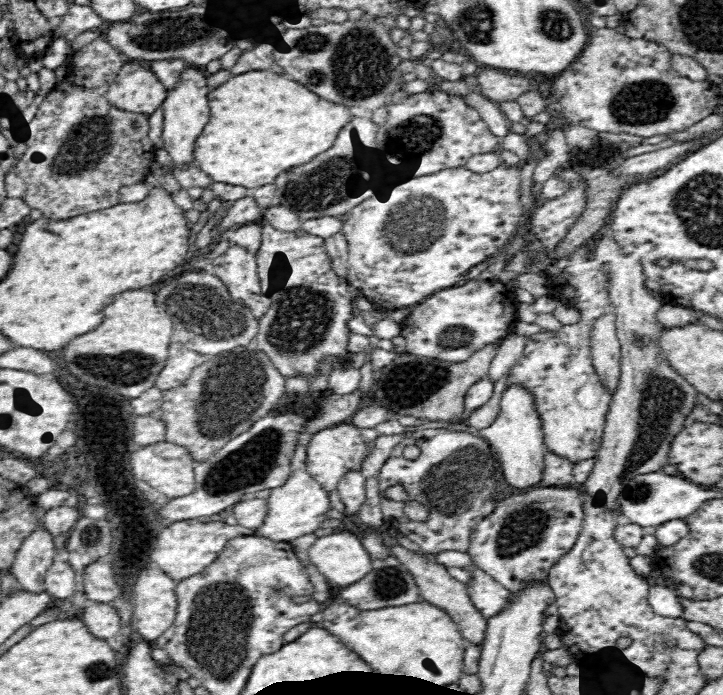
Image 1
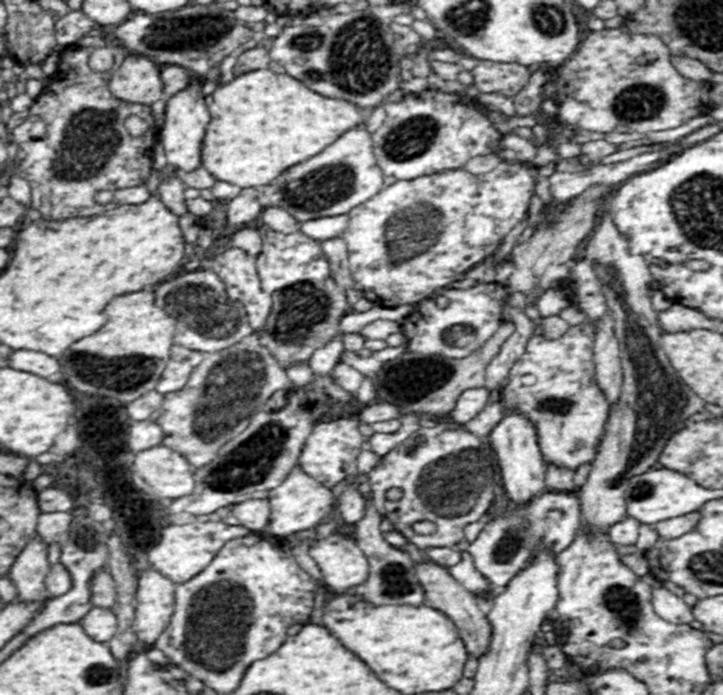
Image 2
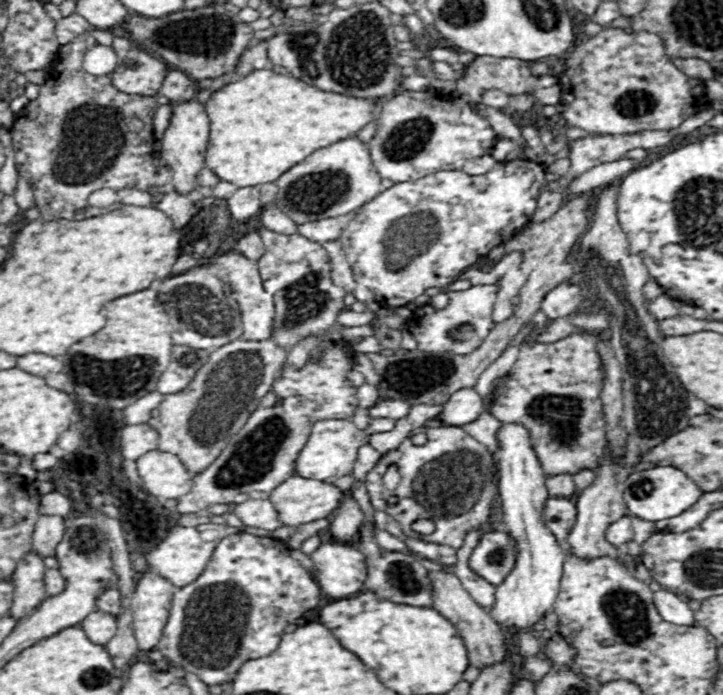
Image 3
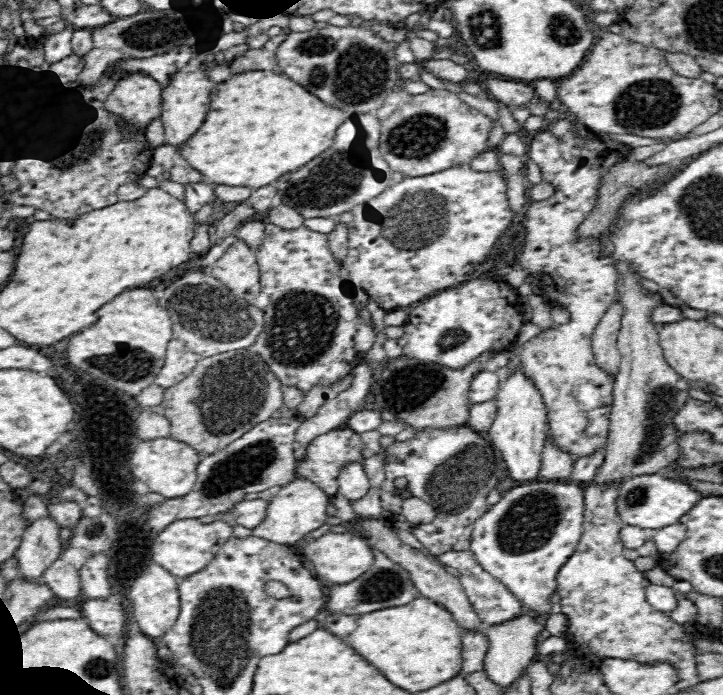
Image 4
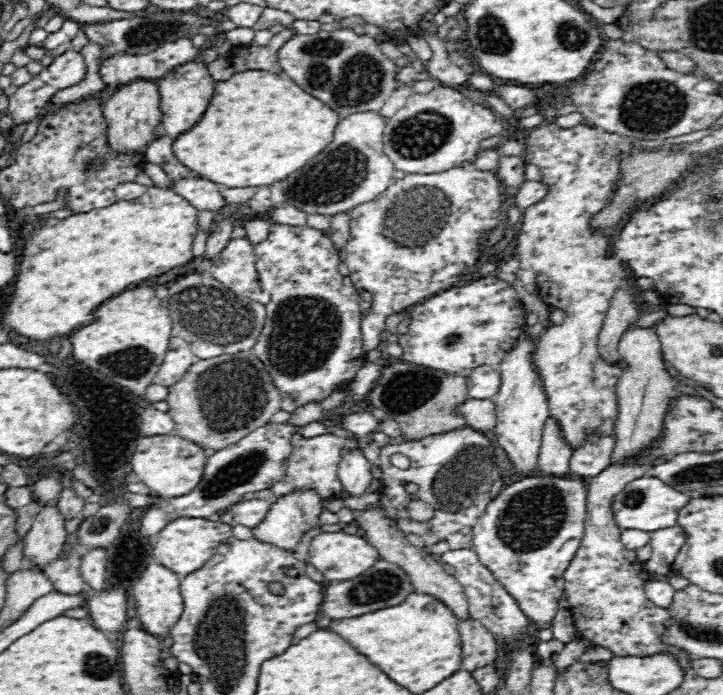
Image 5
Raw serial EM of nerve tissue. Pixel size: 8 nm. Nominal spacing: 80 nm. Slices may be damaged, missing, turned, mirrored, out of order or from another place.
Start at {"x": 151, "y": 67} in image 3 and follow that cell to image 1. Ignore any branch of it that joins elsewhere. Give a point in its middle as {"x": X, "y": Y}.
{"x": 136, "y": 89}

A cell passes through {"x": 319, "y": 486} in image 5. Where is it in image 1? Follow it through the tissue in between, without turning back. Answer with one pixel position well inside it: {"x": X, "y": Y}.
{"x": 340, "y": 449}

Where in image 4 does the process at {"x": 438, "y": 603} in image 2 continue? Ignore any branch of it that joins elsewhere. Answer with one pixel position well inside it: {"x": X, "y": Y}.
{"x": 432, "y": 581}

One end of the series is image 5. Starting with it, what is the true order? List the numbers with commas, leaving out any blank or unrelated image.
5, 4, 1, 2, 3

